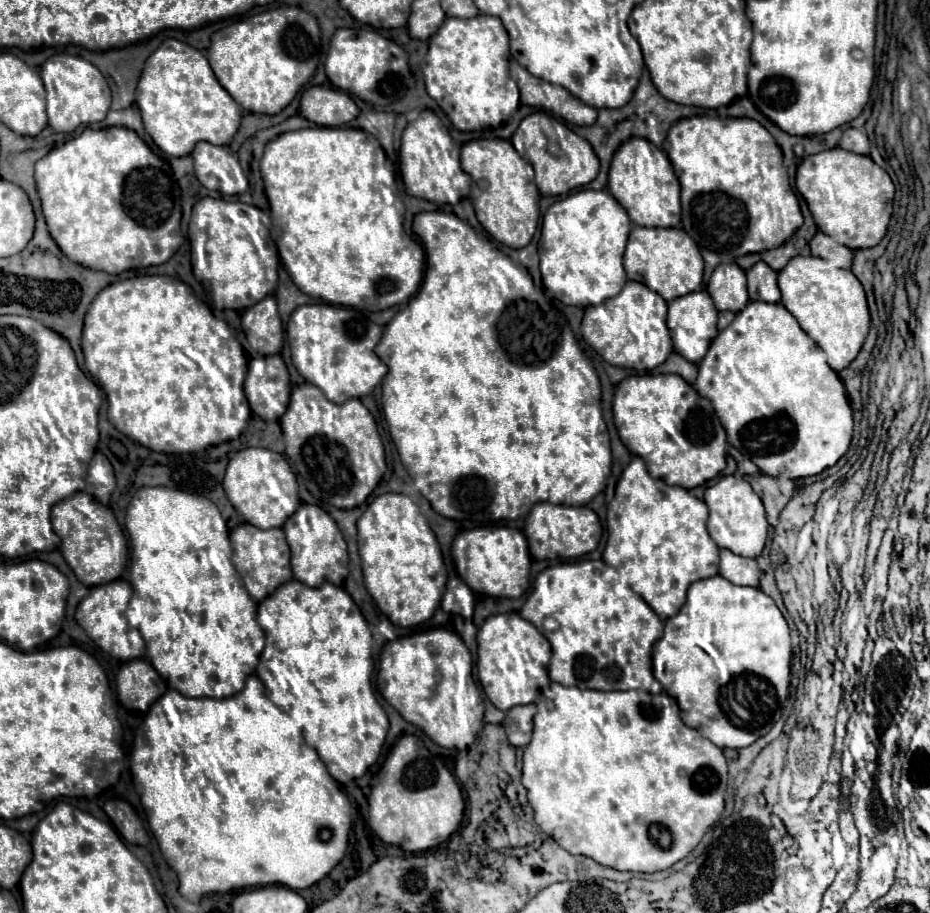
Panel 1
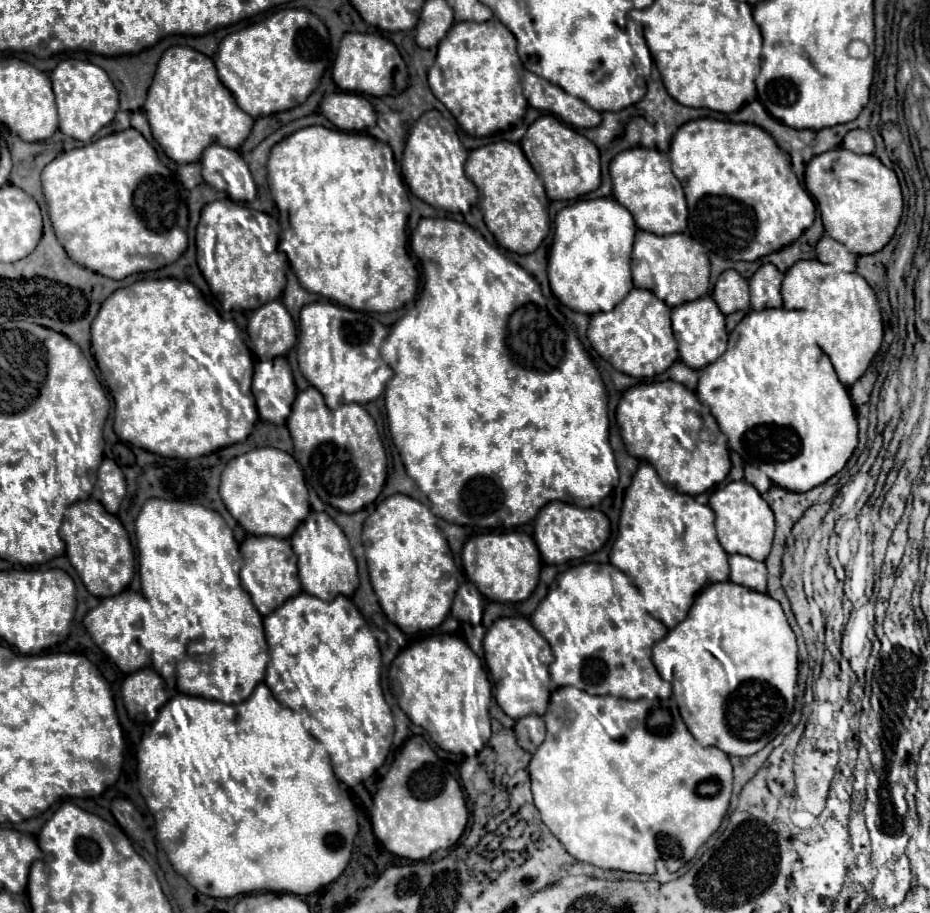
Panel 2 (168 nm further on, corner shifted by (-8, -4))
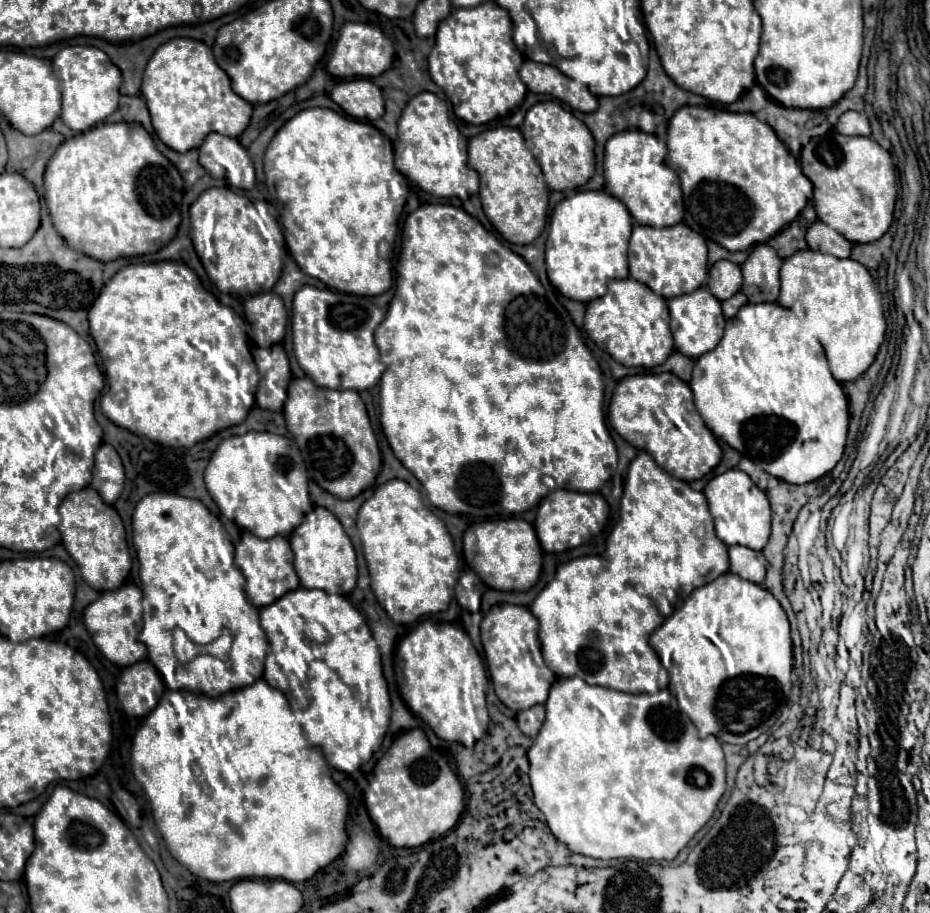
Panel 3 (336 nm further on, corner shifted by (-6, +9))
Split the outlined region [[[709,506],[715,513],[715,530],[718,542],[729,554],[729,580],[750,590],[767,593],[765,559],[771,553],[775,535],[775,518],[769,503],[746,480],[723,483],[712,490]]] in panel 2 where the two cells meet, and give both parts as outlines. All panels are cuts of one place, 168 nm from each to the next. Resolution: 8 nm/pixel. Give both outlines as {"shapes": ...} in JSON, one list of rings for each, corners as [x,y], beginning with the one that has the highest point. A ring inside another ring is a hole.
{"shapes":[[[[746,480],[731,481],[713,489],[709,498],[709,506],[715,513],[717,539],[726,554],[740,554],[764,562],[771,553],[775,518],[756,487]]],[[[729,554],[729,580],[750,590],[767,593],[768,571],[765,563],[740,554]]]]}

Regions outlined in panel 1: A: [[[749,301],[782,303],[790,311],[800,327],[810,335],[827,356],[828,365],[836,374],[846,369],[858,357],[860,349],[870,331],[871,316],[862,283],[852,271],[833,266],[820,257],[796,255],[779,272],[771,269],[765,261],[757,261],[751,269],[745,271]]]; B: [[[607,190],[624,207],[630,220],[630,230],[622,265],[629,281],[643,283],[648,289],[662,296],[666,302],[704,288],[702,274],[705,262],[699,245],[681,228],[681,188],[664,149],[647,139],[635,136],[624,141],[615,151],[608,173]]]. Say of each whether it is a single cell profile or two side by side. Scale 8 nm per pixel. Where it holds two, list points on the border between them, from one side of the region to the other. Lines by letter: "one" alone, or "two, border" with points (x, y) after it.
A: two, border (778, 272), (776, 282), (780, 291), (779, 301)
B: two, border (632, 225), (656, 227), (679, 227)

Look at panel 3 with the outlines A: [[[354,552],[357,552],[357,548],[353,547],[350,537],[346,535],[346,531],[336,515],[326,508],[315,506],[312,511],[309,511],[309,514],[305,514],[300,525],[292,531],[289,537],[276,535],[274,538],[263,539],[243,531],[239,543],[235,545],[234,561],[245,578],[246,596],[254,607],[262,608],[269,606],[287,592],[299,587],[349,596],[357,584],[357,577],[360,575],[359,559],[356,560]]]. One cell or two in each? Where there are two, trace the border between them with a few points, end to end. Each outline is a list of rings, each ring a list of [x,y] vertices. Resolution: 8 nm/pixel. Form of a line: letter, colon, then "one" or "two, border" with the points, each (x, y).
A: two, border (289, 537), (288, 544), (293, 553), (292, 564), (300, 586)

